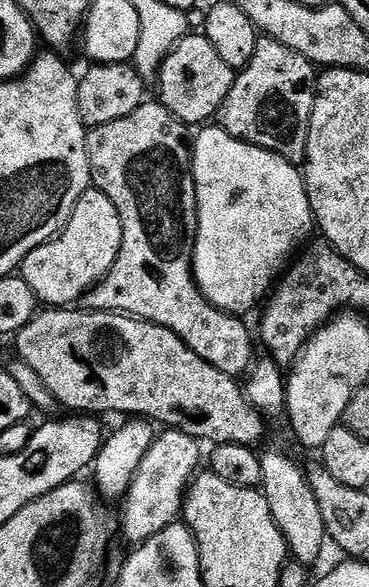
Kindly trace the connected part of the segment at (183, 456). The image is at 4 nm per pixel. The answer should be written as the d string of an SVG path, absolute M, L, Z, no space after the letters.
M162 431L157 434L151 449L144 455L143 462L140 463L140 467L134 473L129 491L126 492L126 496L121 498L120 501L120 505L122 505L122 529L126 532L128 540L134 541L133 543L146 541L152 535L156 535L170 525L175 524L183 516L186 491L199 472L200 466L198 464L201 461L203 464L204 461L204 453L202 457L201 448L203 449L203 446L186 433Z

